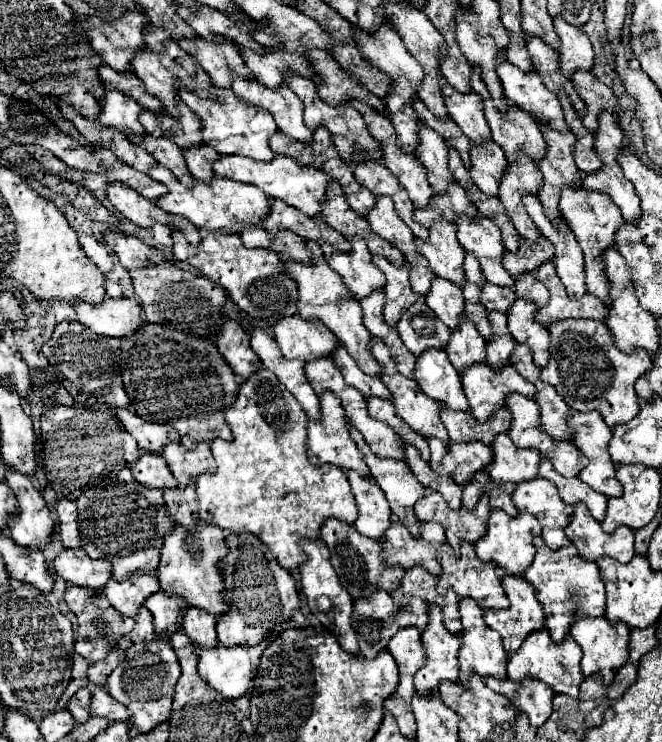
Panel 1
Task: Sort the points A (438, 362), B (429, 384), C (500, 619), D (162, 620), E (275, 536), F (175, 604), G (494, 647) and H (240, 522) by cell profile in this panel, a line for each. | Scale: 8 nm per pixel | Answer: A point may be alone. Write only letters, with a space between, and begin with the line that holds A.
A B
C
D F
E H
G

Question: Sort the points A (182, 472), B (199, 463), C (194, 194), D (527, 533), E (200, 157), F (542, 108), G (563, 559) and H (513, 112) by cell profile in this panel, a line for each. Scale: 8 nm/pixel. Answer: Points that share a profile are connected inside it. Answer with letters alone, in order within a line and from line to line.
A B
C
D
E
F
G
H

